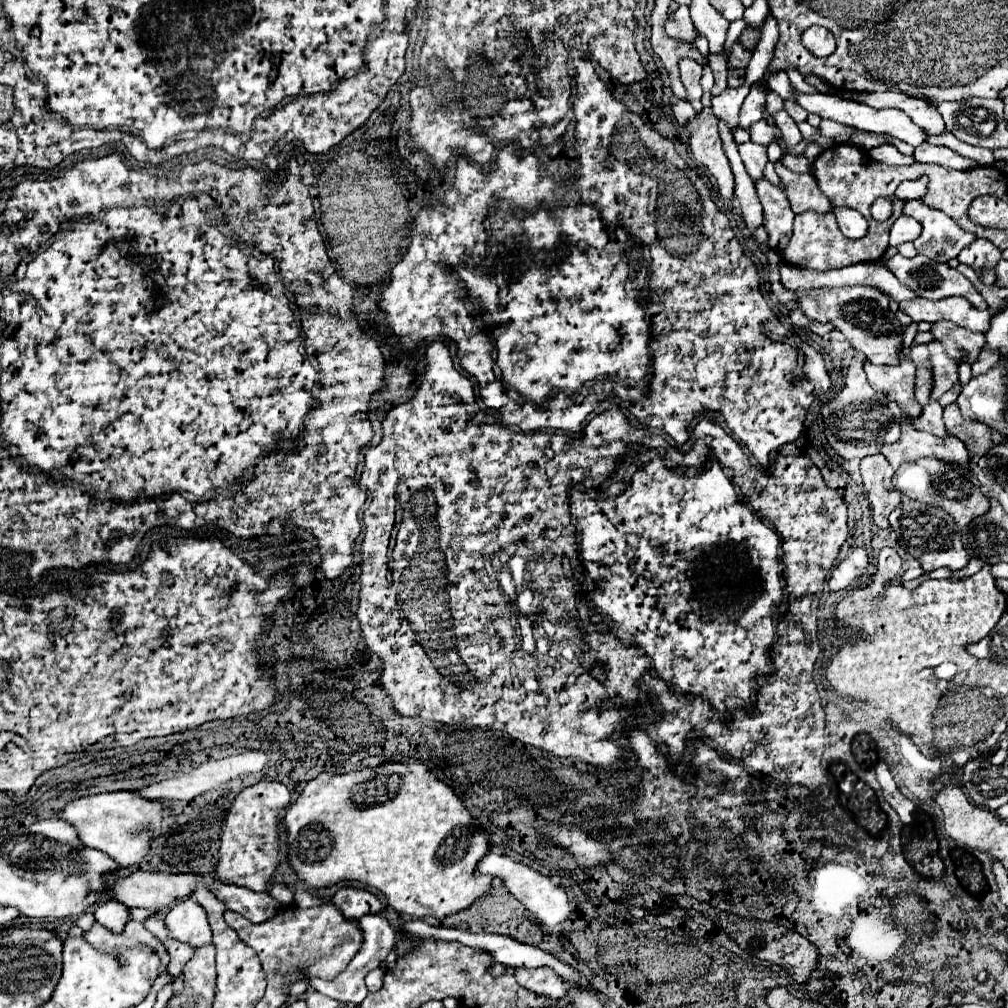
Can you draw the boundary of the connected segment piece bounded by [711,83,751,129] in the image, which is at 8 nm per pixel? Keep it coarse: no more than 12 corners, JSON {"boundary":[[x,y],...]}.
{"boundary":[[727,87],[713,97],[713,113],[731,129],[751,87]]}

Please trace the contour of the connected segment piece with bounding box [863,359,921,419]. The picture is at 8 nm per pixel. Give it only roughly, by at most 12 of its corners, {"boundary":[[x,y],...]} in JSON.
{"boundary":[[865,363],[867,381],[895,401],[907,417],[921,405],[913,399],[915,365]]}

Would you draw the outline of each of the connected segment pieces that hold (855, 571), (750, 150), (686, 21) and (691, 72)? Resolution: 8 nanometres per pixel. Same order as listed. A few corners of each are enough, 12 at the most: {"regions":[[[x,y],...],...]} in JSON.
{"regions":[[[851,547],[831,573],[831,591],[853,587],[867,567],[865,549]],[[739,145],[741,159],[753,181],[763,179],[769,163],[767,147]],[[687,5],[667,15],[665,33],[695,45],[697,29]],[[681,59],[679,71],[689,103],[697,111],[703,89],[701,65],[695,59]]]}

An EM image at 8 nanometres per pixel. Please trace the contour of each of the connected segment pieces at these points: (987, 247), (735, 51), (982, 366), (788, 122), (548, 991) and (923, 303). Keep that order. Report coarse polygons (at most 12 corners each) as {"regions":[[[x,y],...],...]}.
{"regions":[[[979,239],[957,259],[975,271],[997,265],[1001,251]],[[733,43],[729,65],[747,67],[751,51]],[[982,351],[971,373],[983,375],[999,363],[997,351]],[[787,111],[773,115],[789,149],[803,139]],[[517,967],[515,979],[529,991],[563,999],[567,985],[551,967]],[[959,296],[936,302],[915,297],[899,303],[915,323],[945,320],[989,329],[989,311]]]}

